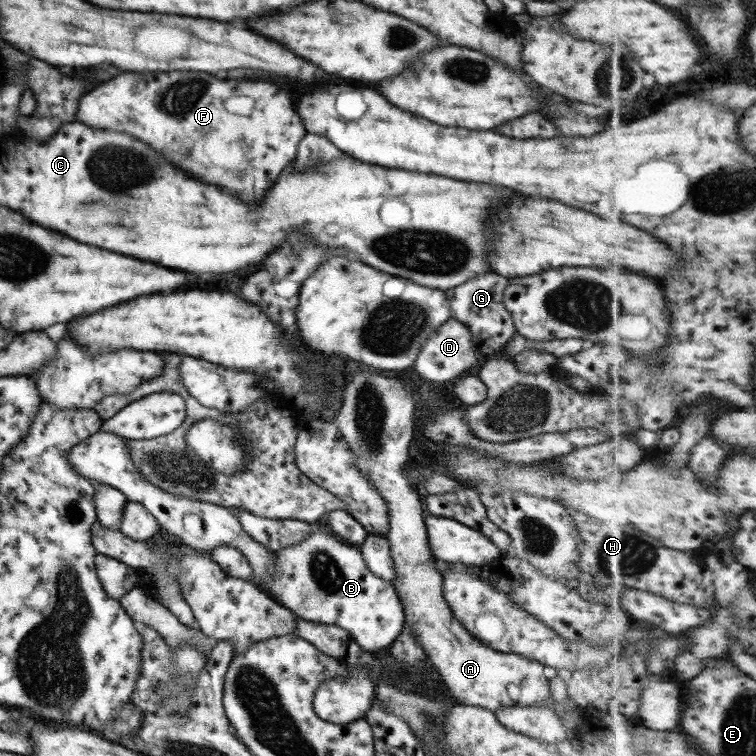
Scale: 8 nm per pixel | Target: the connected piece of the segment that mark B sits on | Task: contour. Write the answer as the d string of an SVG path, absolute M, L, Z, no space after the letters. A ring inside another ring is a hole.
M320 527L318 530L312 530L301 543L272 552L272 555L276 560L270 572L264 578L252 578L252 582L274 601L288 608L296 618L338 626L349 633L355 644L370 652L391 645L398 636L404 625L404 612L397 592L393 584L379 578L365 566L359 548L341 542L326 527Z

